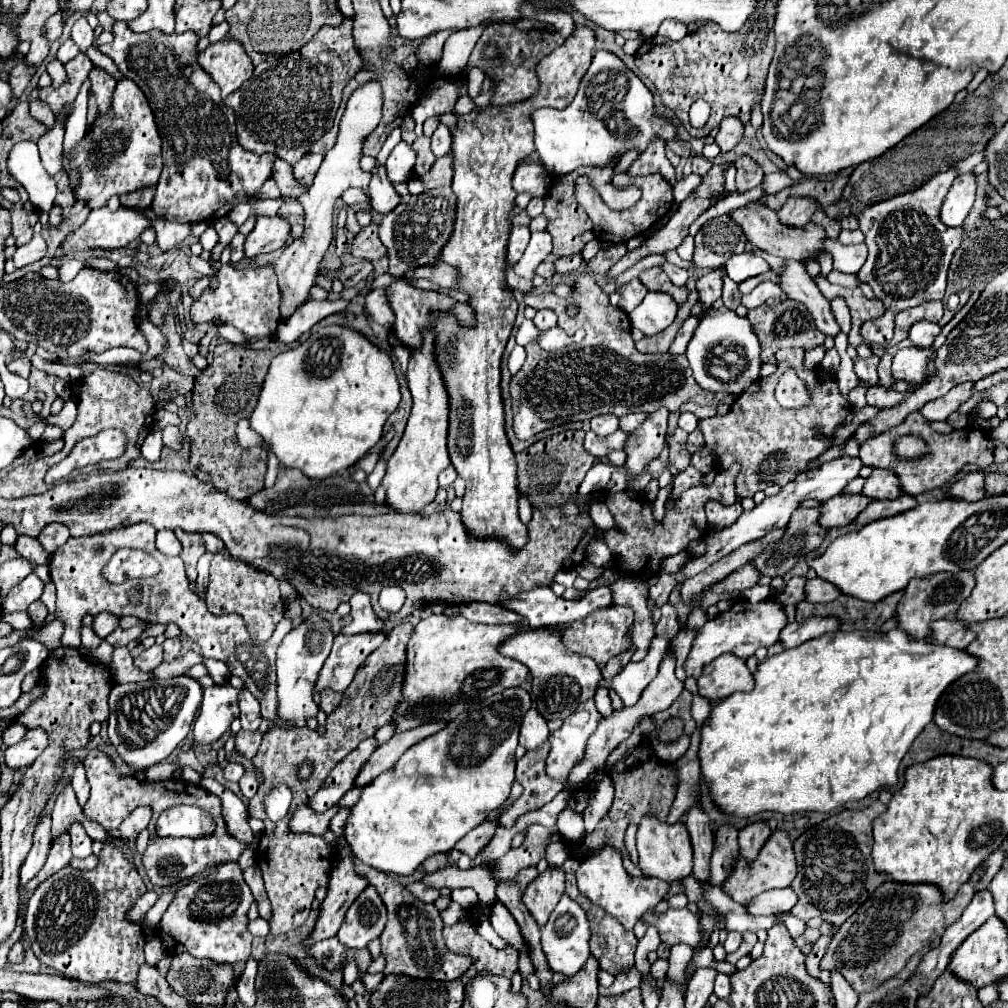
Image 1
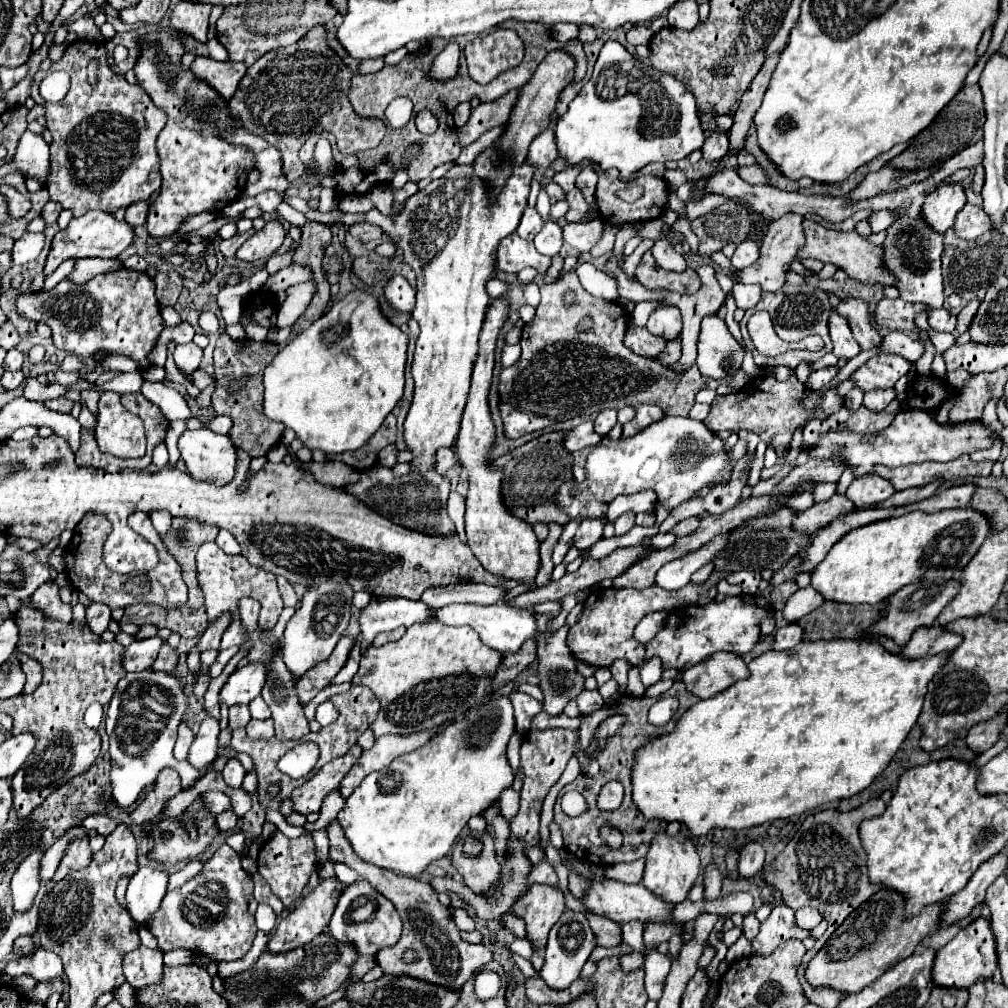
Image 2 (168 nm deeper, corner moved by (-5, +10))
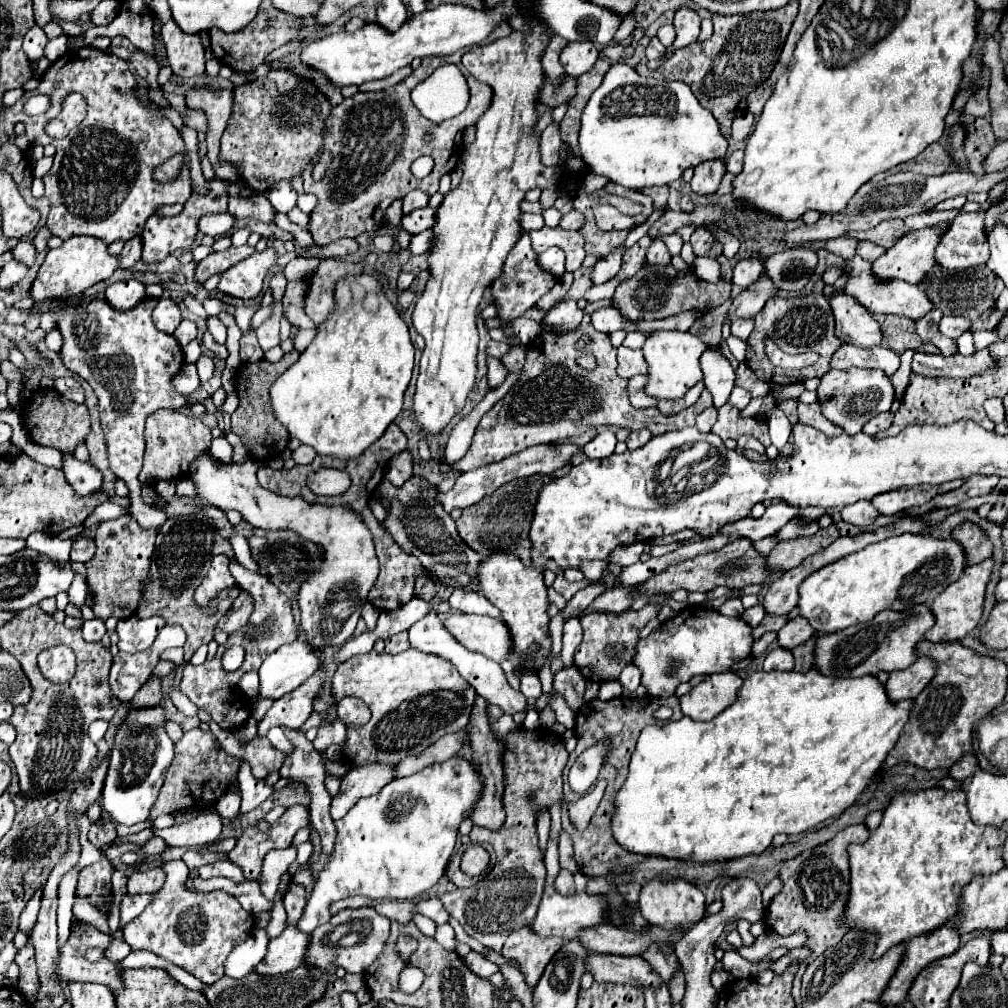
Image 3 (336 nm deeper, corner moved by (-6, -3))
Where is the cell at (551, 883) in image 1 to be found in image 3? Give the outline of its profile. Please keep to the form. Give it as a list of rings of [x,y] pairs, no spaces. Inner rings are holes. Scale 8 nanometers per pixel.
[[[521,927],[517,931],[511,931],[507,937],[501,955],[511,957],[521,965],[521,971],[525,973],[527,985],[535,987],[539,977],[543,975],[547,963],[551,957],[559,951],[563,945],[563,939],[559,937],[539,937],[531,927]]]

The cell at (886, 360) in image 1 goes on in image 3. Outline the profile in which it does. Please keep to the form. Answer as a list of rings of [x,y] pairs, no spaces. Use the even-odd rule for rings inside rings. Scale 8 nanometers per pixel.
[[[981,349],[969,357],[965,355],[929,355],[917,351],[913,357],[913,373],[923,377],[951,377],[951,379],[971,379],[983,371],[995,369],[999,359],[991,357],[989,349]]]

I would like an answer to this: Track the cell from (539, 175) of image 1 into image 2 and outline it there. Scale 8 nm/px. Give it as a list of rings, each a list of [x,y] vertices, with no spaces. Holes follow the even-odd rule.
[[[548,128],[540,132],[528,150],[528,160],[536,166],[536,170],[546,170],[552,160],[558,158],[558,150],[554,146],[554,132]]]

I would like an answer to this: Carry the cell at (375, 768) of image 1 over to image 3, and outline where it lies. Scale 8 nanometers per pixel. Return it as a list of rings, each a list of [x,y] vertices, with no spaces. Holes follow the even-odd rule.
[[[369,763],[361,767],[351,767],[341,779],[339,795],[331,801],[331,817],[341,819],[361,797],[371,797],[383,789],[385,783],[393,779],[393,765]]]

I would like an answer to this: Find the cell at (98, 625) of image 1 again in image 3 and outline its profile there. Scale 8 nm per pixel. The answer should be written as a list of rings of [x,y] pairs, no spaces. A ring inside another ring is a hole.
[[[91,619],[83,623],[83,639],[85,641],[101,641],[101,637],[105,635],[105,623],[101,619]]]

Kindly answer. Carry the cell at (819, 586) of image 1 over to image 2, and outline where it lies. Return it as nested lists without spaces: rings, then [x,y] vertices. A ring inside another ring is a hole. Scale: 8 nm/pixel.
[[[802,588],[798,590],[784,606],[784,620],[786,622],[798,622],[800,618],[804,618],[806,614],[810,614],[812,610],[816,610],[822,604],[822,596],[812,588]]]

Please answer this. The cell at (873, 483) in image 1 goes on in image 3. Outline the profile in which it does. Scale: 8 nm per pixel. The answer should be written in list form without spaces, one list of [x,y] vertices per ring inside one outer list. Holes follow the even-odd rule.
[[[859,501],[859,503],[853,503],[853,505],[843,507],[841,509],[841,517],[847,523],[853,523],[853,525],[863,527],[863,525],[873,523],[879,517],[879,511],[875,509],[875,505],[871,501]]]

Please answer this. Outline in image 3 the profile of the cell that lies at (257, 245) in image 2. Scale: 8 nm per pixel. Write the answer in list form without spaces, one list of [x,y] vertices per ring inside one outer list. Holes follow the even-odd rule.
[[[267,247],[261,253],[255,251],[251,257],[243,259],[235,267],[227,269],[221,275],[217,289],[223,293],[229,293],[229,295],[235,295],[235,297],[243,297],[243,299],[257,297],[261,293],[265,275],[271,271],[271,267],[275,263],[277,263],[275,247]]]

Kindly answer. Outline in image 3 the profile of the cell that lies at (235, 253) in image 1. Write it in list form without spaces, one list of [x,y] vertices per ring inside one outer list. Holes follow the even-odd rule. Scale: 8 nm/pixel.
[[[243,245],[243,247],[229,247],[221,253],[211,253],[209,257],[205,257],[195,271],[195,279],[199,283],[205,283],[211,275],[215,273],[225,273],[229,267],[233,267],[235,263],[243,261],[245,257],[249,257],[255,249],[251,245]]]

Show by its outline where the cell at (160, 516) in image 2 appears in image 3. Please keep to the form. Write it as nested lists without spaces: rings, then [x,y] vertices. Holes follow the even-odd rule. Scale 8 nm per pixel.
[[[93,297],[77,307],[69,305],[55,309],[55,323],[63,335],[63,347],[59,351],[61,361],[95,389],[111,471],[127,483],[131,515],[145,529],[159,529],[167,521],[165,513],[151,509],[141,499],[137,475],[143,467],[145,417],[161,407],[179,409],[187,403],[187,397],[179,395],[171,385],[173,375],[183,365],[183,353],[173,335],[163,333],[153,325],[151,311],[155,305],[157,299],[147,297],[135,307],[119,311],[105,299]]]

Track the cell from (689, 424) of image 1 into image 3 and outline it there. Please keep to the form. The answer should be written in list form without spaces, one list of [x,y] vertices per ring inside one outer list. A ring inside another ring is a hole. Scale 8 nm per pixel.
[[[715,407],[705,409],[701,415],[697,415],[697,429],[701,433],[709,433],[711,427],[715,425],[715,419],[717,419],[717,409]]]

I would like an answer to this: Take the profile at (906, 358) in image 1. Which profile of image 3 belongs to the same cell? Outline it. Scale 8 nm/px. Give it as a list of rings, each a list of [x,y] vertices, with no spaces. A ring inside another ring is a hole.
[[[853,367],[851,371],[827,371],[821,377],[821,385],[817,389],[819,395],[819,403],[823,405],[823,415],[841,425],[845,429],[845,433],[859,433],[863,423],[867,423],[867,419],[871,419],[877,413],[889,411],[893,399],[895,399],[895,389],[893,383],[887,375],[883,375],[883,371],[879,369],[857,369]]]

